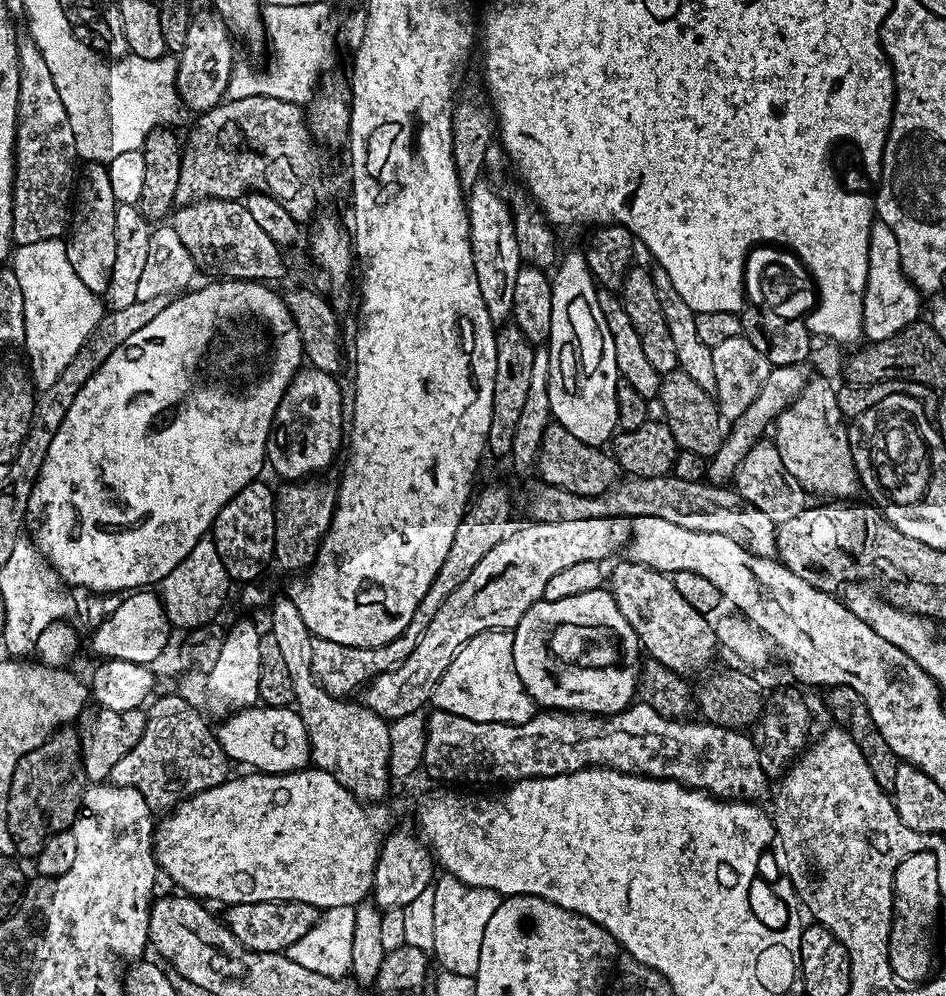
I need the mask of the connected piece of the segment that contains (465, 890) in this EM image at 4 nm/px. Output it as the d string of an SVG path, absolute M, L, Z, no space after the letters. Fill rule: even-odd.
M447 874L435 881L432 893L436 903L436 921L431 955L444 960L443 967L454 974L475 977L478 958L481 957L482 934L486 934L486 922L490 922L490 914L498 910L502 897L494 890L471 888Z

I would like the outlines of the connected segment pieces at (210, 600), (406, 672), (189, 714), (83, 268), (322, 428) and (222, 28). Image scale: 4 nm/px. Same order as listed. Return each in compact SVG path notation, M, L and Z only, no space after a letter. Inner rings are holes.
M205 538L186 554L186 558L159 585L158 596L162 601L164 613L168 615L168 623L173 627L191 630L209 623L212 616L224 604L228 596L230 581L226 574L226 566L222 566L222 558L218 558L218 550L211 538Z
M607 516L606 518L582 518L581 520L571 520L570 522L558 522L558 523L550 523L546 524L543 522L528 522L528 525L525 526L524 529L521 530L521 532L513 531L511 534L504 536L502 538L502 542L498 542L498 546L494 546L494 550L490 550L490 554L486 554L486 558L482 558L482 562L478 562L478 566L474 566L473 572L470 573L470 578L466 578L466 582L462 582L462 586L458 586L458 590L454 590L454 594L450 594L450 598L446 598L446 602L442 602L442 606L440 609L438 609L438 614L434 614L434 622L430 622L430 626L426 626L426 634L422 634L422 638L418 638L418 646L414 646L414 651L410 654L410 658L406 658L406 662L402 662L400 665L398 665L397 668L394 670L390 670L386 674L380 674L378 678L374 678L372 680L372 683L368 685L367 688L363 689L362 692L362 704L365 708L368 708L373 712L374 714L382 717L383 720L387 720L389 722L393 720L401 720L406 714L414 714L415 712L420 712L421 709L423 709L423 704L426 705L431 701L432 698L432 692L436 687L438 686L438 682L442 678L442 674L446 674L446 670L450 666L450 662L453 658L456 657L458 654L458 650L460 647L462 647L463 644L466 642L470 642L470 638L474 638L478 634L482 634L483 632L498 632L501 630L515 630L515 628L518 626L518 622L522 622L522 614L526 614L526 610L530 610L530 606L534 606L538 603L539 600L544 599L544 591L546 590L546 582L550 582L550 578L554 578L554 574L560 573L562 570L566 570L566 566L575 566L578 562L590 562L591 560L597 561L597 562L604 562L604 559L607 558L607 556L612 556L615 554L616 551L623 549L625 545L627 545L629 539L630 539L630 524L627 519L623 516Z
M157 695L147 705L148 717L142 738L138 738L129 752L122 754L110 777L113 784L138 790L156 814L167 813L189 796L210 790L230 776L230 761L216 741L215 731L208 728L182 697L174 695Z
M85 163L82 168L82 179L74 196L74 207L70 212L70 227L66 233L66 258L70 258L70 266L74 266L74 274L78 274L83 285L97 294L103 294L106 290L110 282L110 270L114 270L116 206L107 163Z
M311 366L301 367L300 371L297 372L296 377L290 381L288 384L287 390L282 394L282 398L280 399L280 405L278 406L278 410L274 414L274 418L272 419L272 432L268 435L268 450L266 453L266 464L269 469L273 468L274 471L277 472L278 475L281 476L281 481L284 482L304 482L309 478L315 477L312 476L315 472L320 472L323 468L328 468L332 464L332 459L336 456L336 451L341 451L342 448L342 428L340 432L340 388L336 385L337 377L333 375L331 372L323 372L322 370L318 370L317 368Z
M211 11L195 13L186 34L186 45L177 55L176 90L181 103L194 112L208 111L226 96L229 76L236 63L231 33L220 16Z

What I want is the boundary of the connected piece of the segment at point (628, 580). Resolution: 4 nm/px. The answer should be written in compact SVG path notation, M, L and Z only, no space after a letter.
M623 563L610 572L610 591L618 610L622 610L622 618L630 622L641 649L679 676L692 678L695 672L703 673L712 655L718 652L716 629L709 617L694 610L694 606L674 590L671 575L655 572L644 564Z

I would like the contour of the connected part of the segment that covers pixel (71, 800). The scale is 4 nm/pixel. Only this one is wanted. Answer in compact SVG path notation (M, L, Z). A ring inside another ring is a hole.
M75 727L59 728L38 750L23 756L14 770L8 795L8 829L16 847L15 855L35 858L51 836L69 831L80 815L80 803L89 784Z

